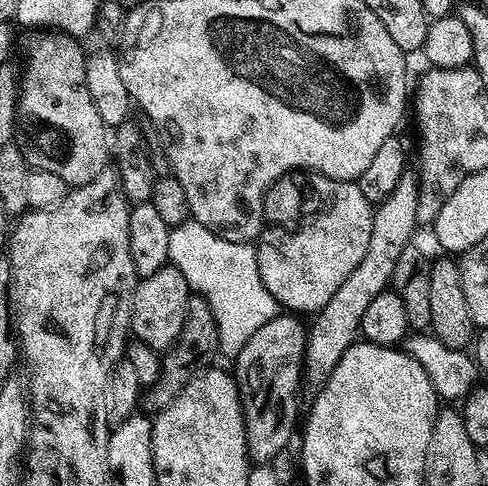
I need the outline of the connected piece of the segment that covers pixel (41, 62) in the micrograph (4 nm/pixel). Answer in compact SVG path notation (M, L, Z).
M57 33L56 38L42 38L38 48L30 58L28 70L22 78L17 106L17 125L20 134L26 137L24 149L26 160L31 167L44 172L56 172L67 187L77 188L96 180L102 170L107 169L112 158L112 142L108 137L108 127L100 120L100 112L96 112L96 104L92 104L92 96L88 96L86 87L86 55L82 50L83 43L68 34Z

